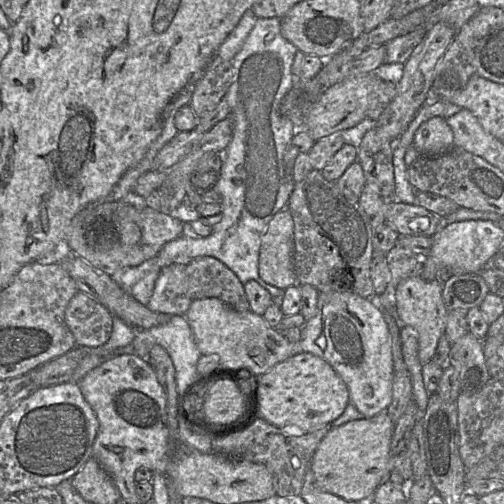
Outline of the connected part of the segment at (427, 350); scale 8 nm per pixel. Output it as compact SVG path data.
M418 273L412 274L402 280L396 288L396 312L403 326L411 326L418 333L418 359L421 364L430 362L437 347L440 337L445 334L447 312L442 298L442 281L426 280Z

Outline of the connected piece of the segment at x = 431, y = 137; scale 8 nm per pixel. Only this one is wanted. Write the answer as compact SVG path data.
M435 116L422 123L414 134L414 148L420 155L438 156L454 146L454 135L442 117Z

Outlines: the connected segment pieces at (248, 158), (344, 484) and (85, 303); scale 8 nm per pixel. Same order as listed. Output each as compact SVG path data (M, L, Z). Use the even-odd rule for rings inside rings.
M257 18L256 23L240 51L232 60L233 77L225 99L231 109L230 119L233 124L233 134L229 145L222 151L222 166L220 178L211 190L222 197L222 220L212 226L212 233L207 237L191 238L185 235L167 242L158 254L150 259L150 270L131 289L131 296L140 304L147 306L153 294L155 281L160 271L171 264L187 264L197 257L210 256L225 264L244 285L250 280L256 281L267 290L271 297L284 297L284 289L274 287L264 282L258 272L258 262L261 240L269 221L279 211L288 208L288 202L294 190L294 180L287 174L284 166L285 151L297 128L290 119L281 115L279 109L282 99L293 87L295 78L291 68L298 48L281 34L281 18Z
M382 411L370 419L353 420L332 427L311 459L310 469L318 488L344 500L358 502L373 496L377 487L388 480L392 472L398 472L404 480L411 479L412 467L406 446L397 457L390 453L394 427L387 411Z
M78 291L66 307L65 321L77 346L96 348L110 338L113 315L97 300Z

